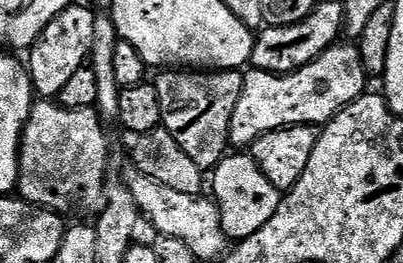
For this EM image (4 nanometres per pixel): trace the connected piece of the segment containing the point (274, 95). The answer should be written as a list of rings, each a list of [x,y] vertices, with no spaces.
[[[343,44],[332,45],[315,61],[292,73],[266,73],[248,68],[243,73],[243,94],[237,99],[237,107],[233,107],[233,119],[229,123],[230,144],[250,147],[261,135],[290,125],[322,127],[349,103],[362,97],[369,78],[361,63],[358,44]]]

